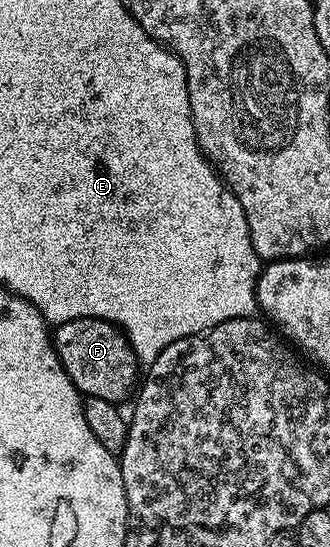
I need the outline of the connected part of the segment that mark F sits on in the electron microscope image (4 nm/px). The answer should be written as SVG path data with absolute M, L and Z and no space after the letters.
M104 319L65 321L54 328L53 338L61 365L65 373L69 373L80 395L101 397L119 405L127 394L130 396L136 390L137 380L141 375L141 364L135 358L135 350L128 343L127 336L114 323Z

